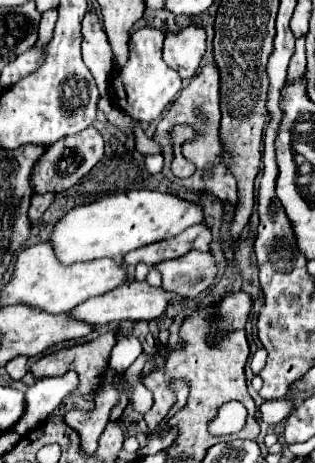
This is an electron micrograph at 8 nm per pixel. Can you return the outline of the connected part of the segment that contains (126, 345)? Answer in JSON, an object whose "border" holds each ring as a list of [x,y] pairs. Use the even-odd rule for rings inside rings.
{"border":[[[133,335],[121,337],[121,339],[115,343],[113,351],[111,351],[109,365],[111,365],[111,369],[113,369],[117,375],[121,375],[121,373],[125,373],[125,371],[131,367],[131,363],[133,363],[141,353],[143,353],[143,347],[141,347],[141,343],[139,343],[137,337],[133,337]]]}

